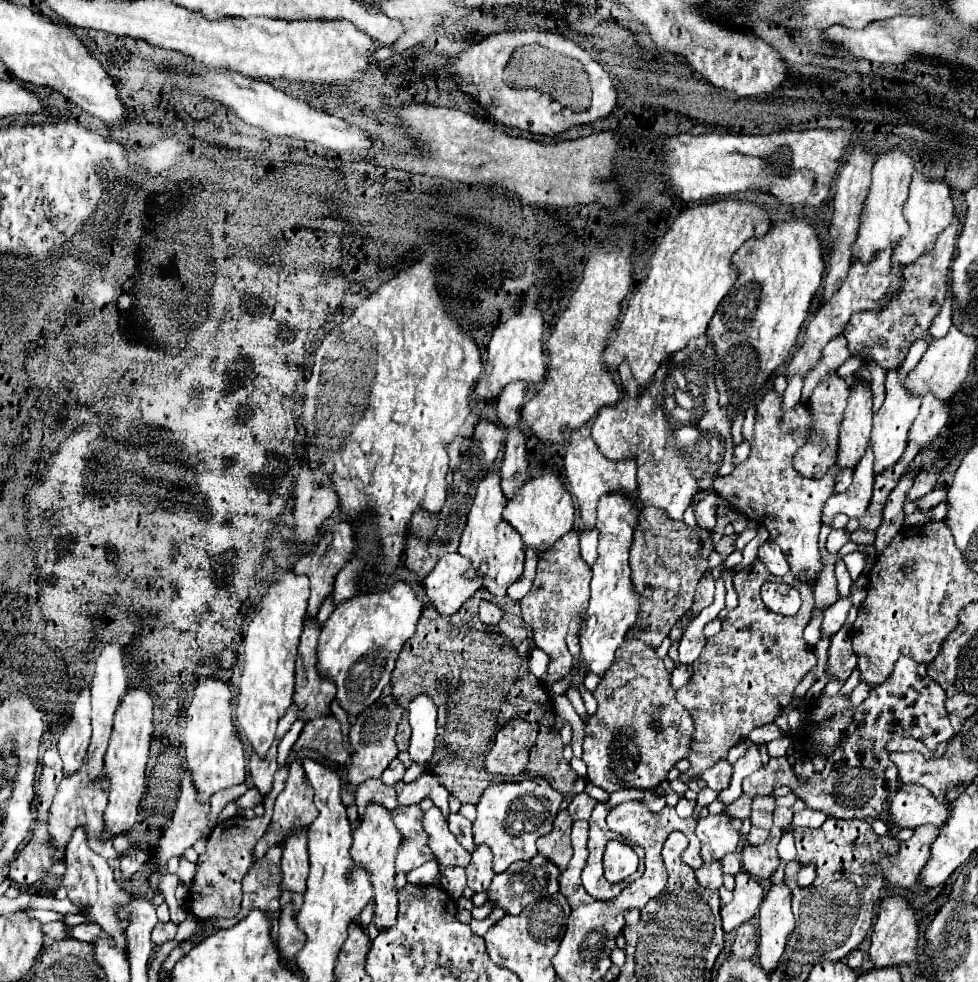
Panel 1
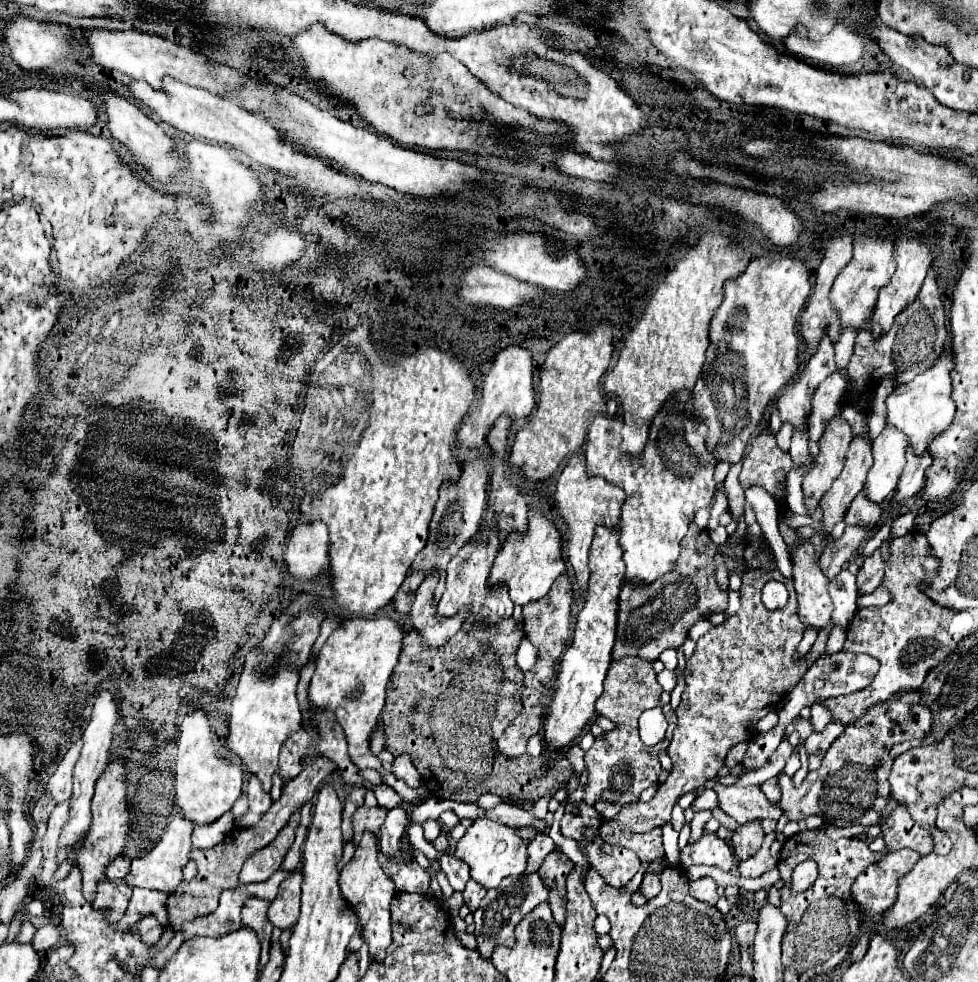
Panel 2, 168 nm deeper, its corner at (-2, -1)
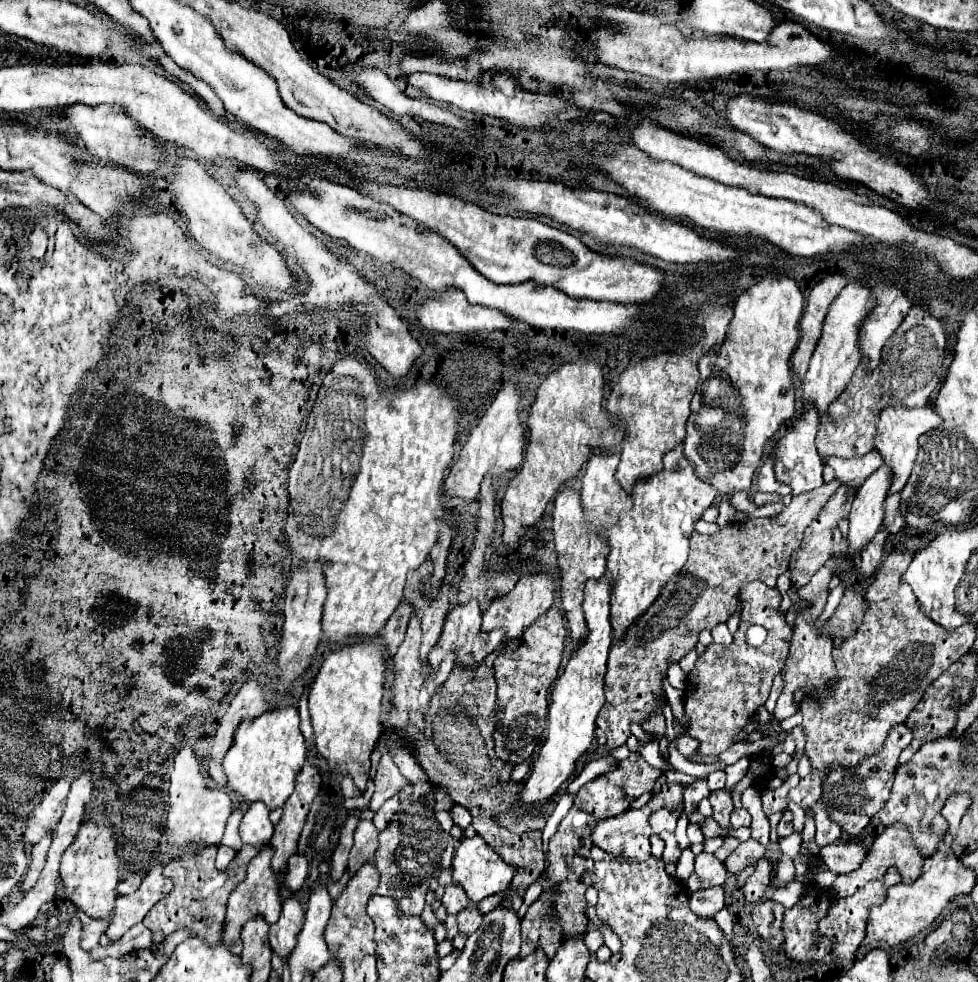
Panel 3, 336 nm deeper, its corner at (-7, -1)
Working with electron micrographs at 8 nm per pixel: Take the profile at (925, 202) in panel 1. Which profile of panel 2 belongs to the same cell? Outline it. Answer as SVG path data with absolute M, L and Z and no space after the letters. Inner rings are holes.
M905 236L905 238L897 240L897 244L895 244L895 262L897 262L895 274L891 276L891 282L887 284L887 288L883 288L879 292L879 300L877 300L877 306L875 306L875 312L873 312L871 334L873 334L875 340L879 336L883 336L891 328L895 316L901 310L905 310L917 298L917 292L919 292L919 288L921 288L921 284L927 276L927 270L931 266L931 252L925 246L925 242L921 242L921 236Z

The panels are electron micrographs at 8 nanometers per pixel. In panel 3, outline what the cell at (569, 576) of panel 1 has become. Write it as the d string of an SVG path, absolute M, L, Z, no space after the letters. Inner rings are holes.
M550 608L532 626L528 626L516 652L502 654L494 660L498 682L498 708L504 708L498 716L498 730L494 732L496 754L512 764L520 764L532 756L547 727L547 715L542 720L542 712L538 712L536 708L546 708L548 714L548 692L558 676L566 638L568 636L562 610Z

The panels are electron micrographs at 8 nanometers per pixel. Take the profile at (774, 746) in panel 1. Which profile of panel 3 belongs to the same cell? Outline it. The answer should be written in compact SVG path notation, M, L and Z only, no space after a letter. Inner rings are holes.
M724 790L724 792L710 792L708 798L710 798L710 804L714 808L712 818L718 822L718 826L728 828L730 826L730 812L734 810L730 792L728 790Z

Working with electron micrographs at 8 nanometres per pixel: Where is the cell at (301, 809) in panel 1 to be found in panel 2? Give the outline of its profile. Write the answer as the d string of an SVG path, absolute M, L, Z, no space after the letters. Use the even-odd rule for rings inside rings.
M299 812L291 816L291 822L277 834L277 838L269 846L265 846L263 850L257 850L255 854L251 854L251 858L247 858L239 874L239 882L241 884L265 882L273 872L277 872L287 850L295 840L297 826L299 826Z

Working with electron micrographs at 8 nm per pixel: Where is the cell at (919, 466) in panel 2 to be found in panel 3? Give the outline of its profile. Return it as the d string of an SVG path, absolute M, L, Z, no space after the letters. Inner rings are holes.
M900 492L890 494L886 498L886 512L884 512L884 526L888 532L896 534L904 526L904 514L900 512Z

